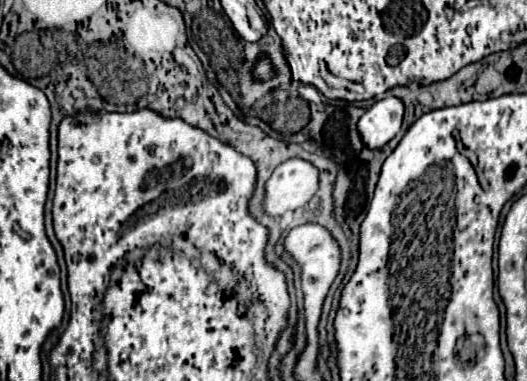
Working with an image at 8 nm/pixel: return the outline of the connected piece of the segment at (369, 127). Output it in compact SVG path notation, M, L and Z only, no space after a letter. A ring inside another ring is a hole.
M387 96L375 102L359 120L357 128L363 142L369 148L385 146L399 130L403 122L403 102L397 96Z

